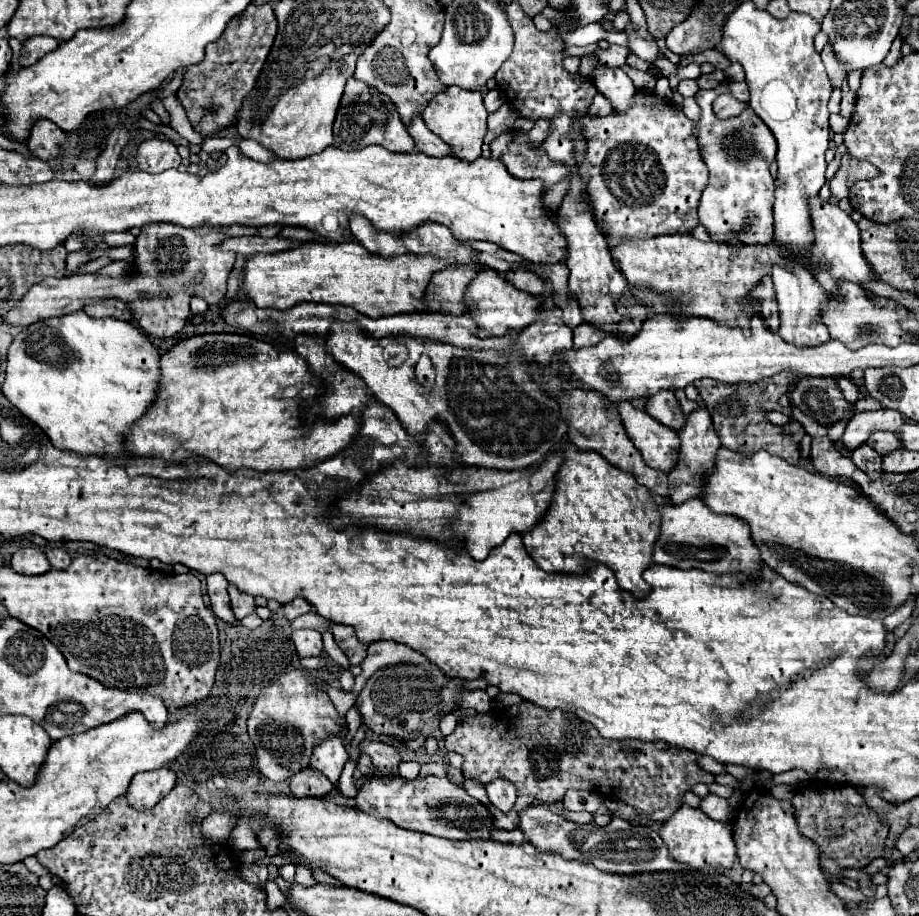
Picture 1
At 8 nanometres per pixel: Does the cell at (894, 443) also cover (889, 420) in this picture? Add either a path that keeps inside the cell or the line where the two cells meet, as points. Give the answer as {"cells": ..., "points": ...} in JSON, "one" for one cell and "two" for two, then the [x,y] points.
{"cells":"two","points":[[866,444],[867,440],[869,439],[869,436],[877,432],[897,432]]}

